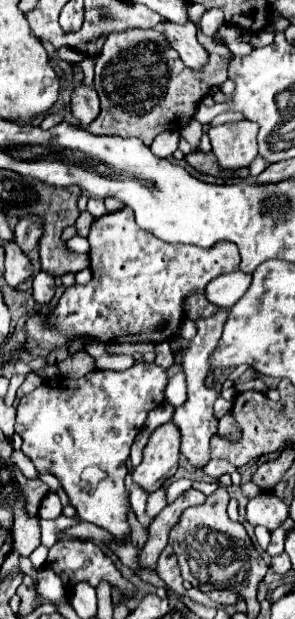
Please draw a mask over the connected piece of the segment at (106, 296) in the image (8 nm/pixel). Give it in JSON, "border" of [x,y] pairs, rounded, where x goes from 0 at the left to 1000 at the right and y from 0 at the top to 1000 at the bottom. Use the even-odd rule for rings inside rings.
{"border":[[[447,336],[319,355],[298,391],[312,452],[292,462],[224,465],[169,514],[108,511],[88,523],[88,546],[122,549],[136,562],[231,559],[264,543],[339,553],[576,549],[624,517],[631,475],[692,472],[712,452],[800,439],[814,426],[793,394],[732,394],[732,401],[692,404],[536,388],[502,372],[468,368]]]}

